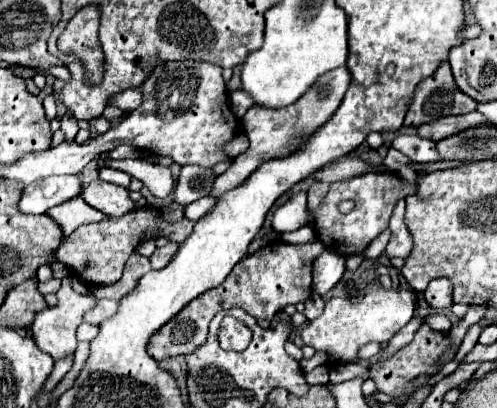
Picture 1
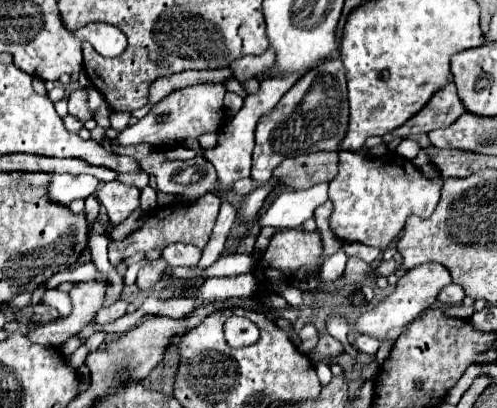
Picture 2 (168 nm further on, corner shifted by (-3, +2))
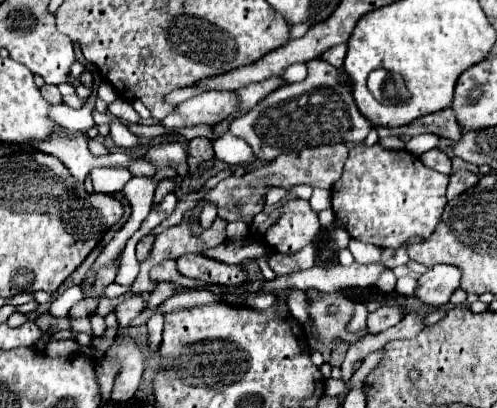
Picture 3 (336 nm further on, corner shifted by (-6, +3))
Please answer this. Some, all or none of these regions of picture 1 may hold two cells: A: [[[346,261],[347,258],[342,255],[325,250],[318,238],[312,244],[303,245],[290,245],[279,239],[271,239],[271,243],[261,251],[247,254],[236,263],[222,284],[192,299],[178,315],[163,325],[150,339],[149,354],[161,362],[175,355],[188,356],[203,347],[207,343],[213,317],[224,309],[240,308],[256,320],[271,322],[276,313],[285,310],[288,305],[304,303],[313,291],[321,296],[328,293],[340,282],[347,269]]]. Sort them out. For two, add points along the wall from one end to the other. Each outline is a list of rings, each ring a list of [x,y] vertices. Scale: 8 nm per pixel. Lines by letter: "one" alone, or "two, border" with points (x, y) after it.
A: two, border (324, 250), (313, 259), (311, 264), (311, 288), (313, 290)

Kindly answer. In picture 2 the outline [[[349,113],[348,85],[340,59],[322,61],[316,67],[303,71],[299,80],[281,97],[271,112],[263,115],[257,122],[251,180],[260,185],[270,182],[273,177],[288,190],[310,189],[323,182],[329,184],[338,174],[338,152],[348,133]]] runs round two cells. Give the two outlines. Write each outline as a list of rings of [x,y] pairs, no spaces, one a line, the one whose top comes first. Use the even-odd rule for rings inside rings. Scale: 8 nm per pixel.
[[[340,59],[322,61],[316,67],[303,71],[299,80],[281,97],[271,112],[263,115],[255,129],[255,146],[252,156],[251,180],[260,185],[270,182],[274,169],[291,157],[299,157],[318,151],[340,152],[348,133],[349,124],[348,85],[345,68]]]
[[[318,151],[283,160],[274,169],[273,178],[288,190],[310,189],[313,185],[329,184],[338,174],[339,154]]]

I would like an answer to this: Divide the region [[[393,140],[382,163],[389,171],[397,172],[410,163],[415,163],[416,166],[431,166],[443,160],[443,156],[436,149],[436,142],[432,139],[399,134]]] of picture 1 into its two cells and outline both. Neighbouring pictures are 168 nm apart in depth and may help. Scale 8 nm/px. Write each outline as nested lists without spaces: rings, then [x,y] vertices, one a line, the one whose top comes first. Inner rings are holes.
[[[399,134],[393,140],[392,147],[400,153],[404,153],[416,166],[431,166],[433,163],[438,164],[443,160],[443,156],[436,149],[436,142],[432,139],[422,138],[418,135]]]
[[[389,147],[385,159],[383,159],[383,165],[387,167],[387,170],[397,172],[404,165],[412,164],[412,161],[400,153],[400,151],[394,149],[394,147]]]

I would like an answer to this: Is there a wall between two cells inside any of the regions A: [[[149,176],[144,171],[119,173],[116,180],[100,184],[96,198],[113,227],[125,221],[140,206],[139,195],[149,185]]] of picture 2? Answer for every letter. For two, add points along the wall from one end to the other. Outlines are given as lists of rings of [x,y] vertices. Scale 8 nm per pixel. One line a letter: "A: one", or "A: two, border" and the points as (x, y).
A: two, border (116, 180), (130, 186), (136, 186), (140, 190)

